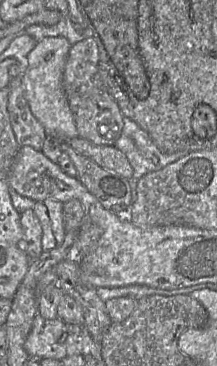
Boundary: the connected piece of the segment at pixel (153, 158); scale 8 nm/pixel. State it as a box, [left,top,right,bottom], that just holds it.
[114,116,188,179]

